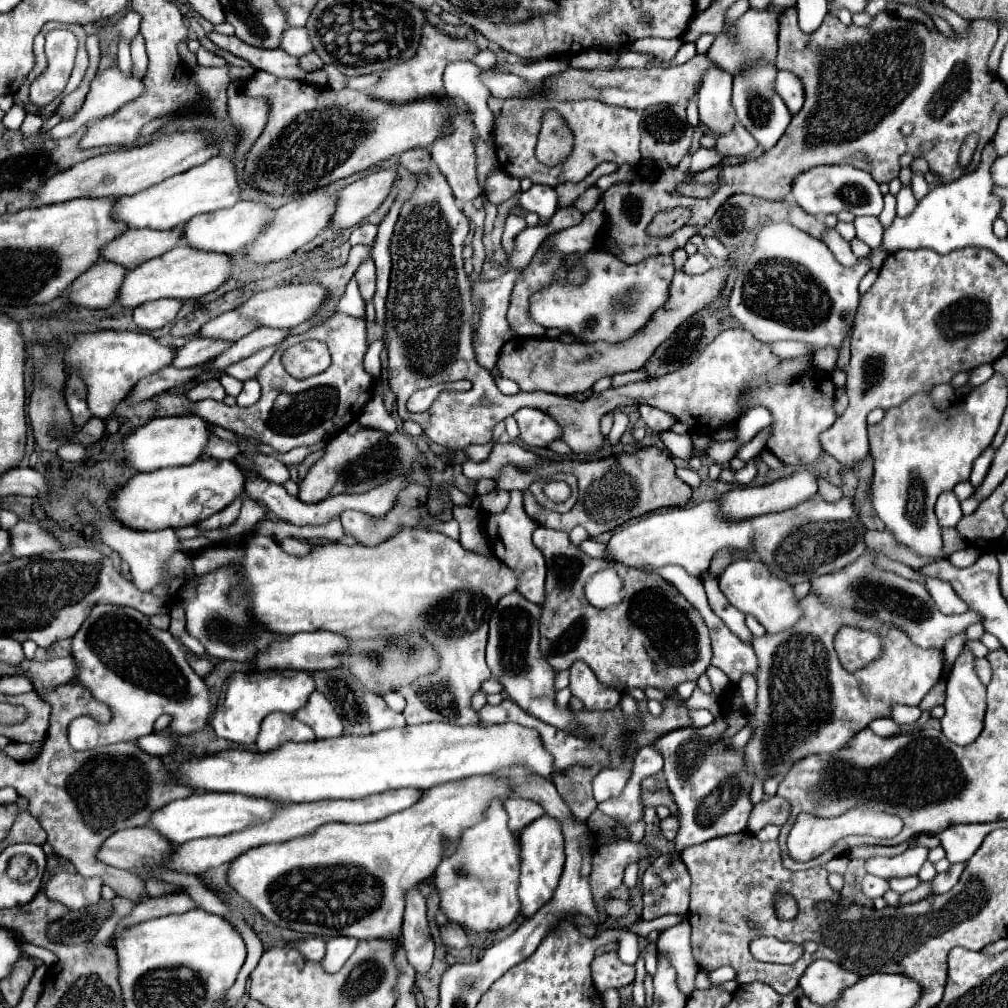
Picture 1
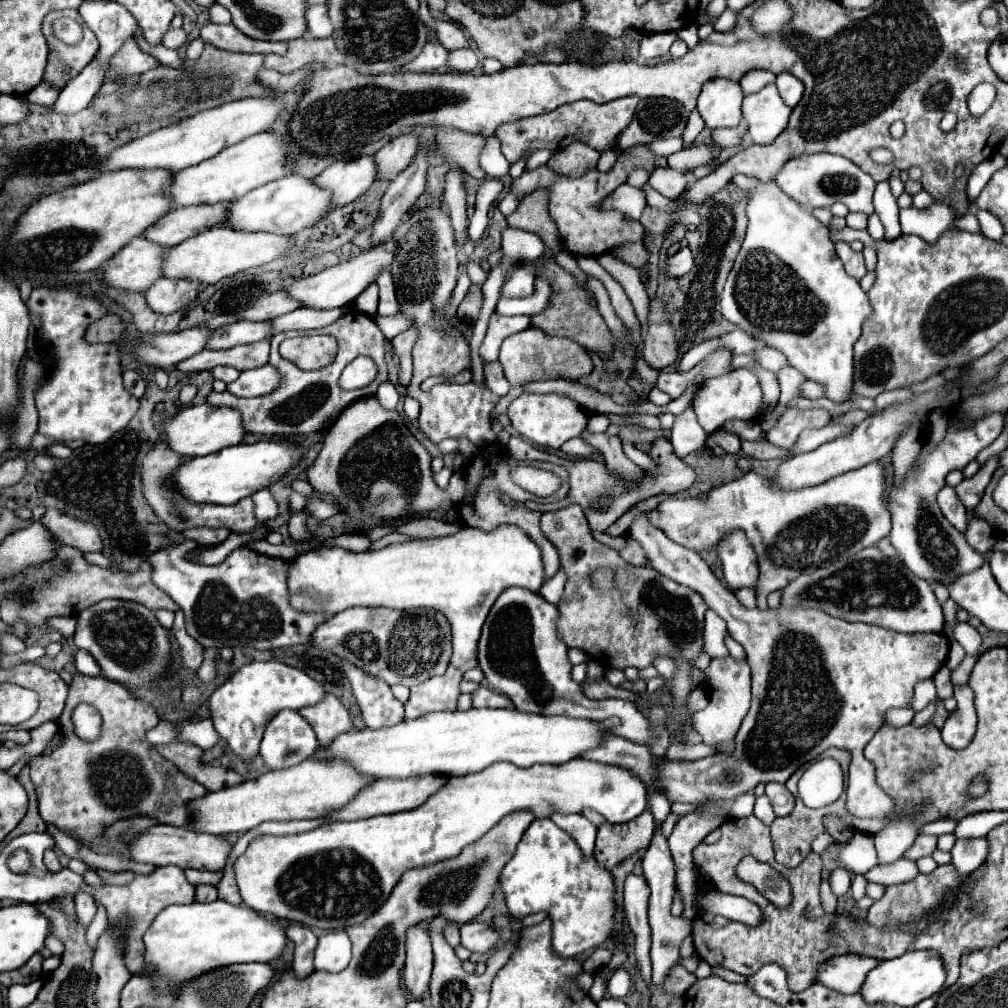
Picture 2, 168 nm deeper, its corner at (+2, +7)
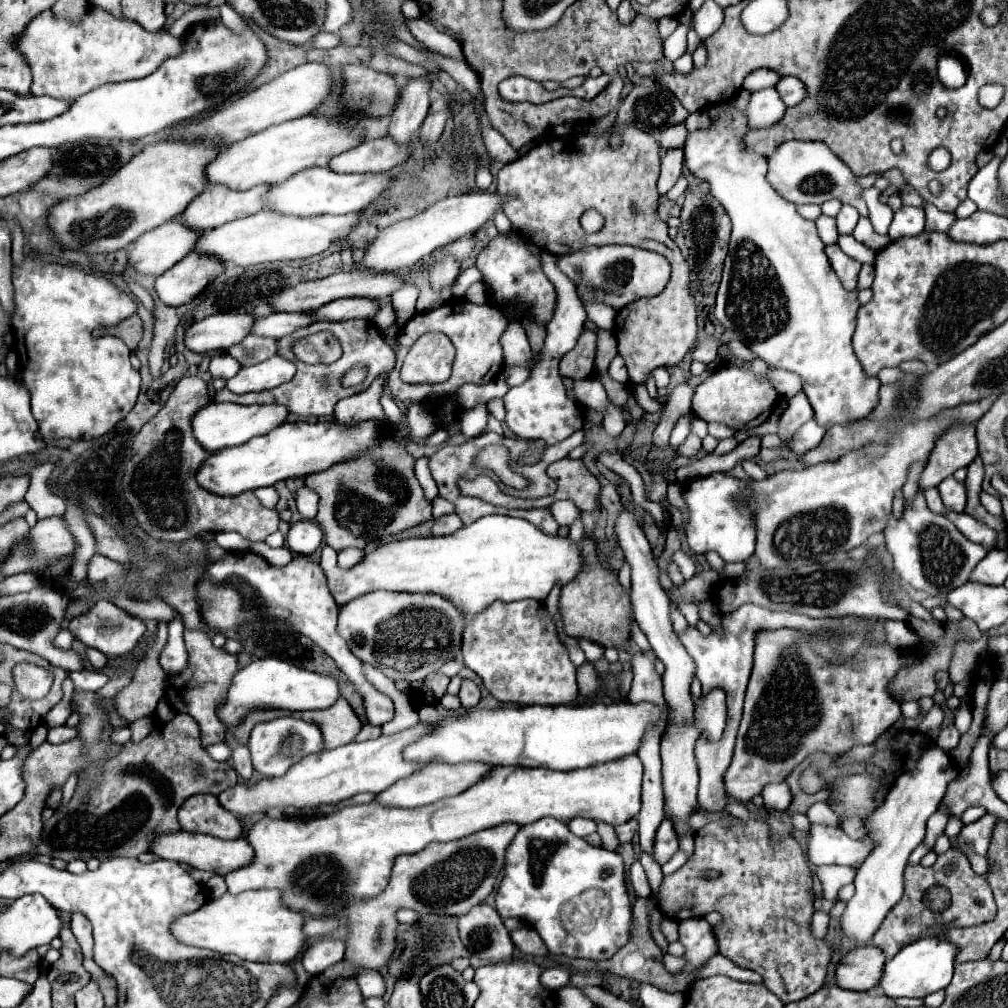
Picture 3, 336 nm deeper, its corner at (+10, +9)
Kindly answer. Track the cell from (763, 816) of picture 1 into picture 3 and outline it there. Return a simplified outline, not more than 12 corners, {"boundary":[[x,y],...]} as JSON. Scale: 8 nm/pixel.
{"boundary":[[785,782],[765,784],[765,808],[787,810],[791,792]]}

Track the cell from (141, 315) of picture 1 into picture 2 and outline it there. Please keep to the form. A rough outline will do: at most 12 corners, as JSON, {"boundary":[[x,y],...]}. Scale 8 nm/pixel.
{"boundary":[[159,278],[147,292],[153,312],[173,314],[193,302],[203,284]]}

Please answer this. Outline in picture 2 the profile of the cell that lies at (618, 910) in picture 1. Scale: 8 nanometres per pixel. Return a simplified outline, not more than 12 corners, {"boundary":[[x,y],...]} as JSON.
{"boundary":[[625,880],[625,916],[635,934],[635,956],[653,996],[649,886]]}

